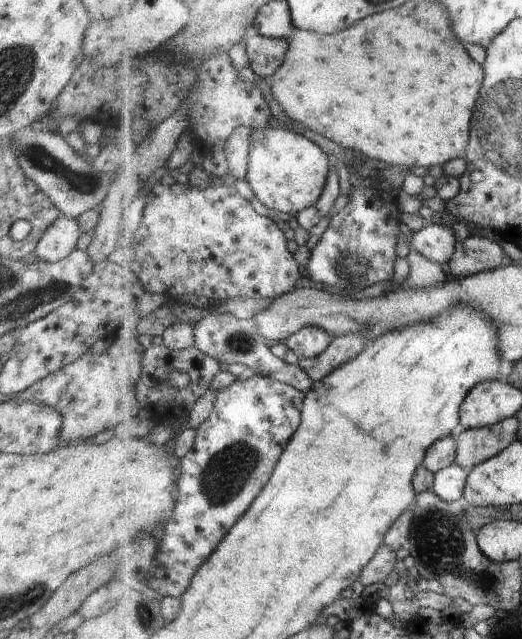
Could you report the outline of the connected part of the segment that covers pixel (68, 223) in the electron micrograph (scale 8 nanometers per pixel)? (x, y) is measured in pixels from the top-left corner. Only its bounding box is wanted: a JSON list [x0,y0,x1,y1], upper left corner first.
[35,215,80,263]

